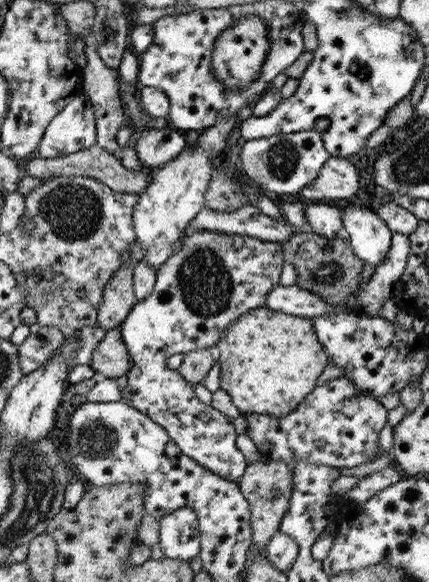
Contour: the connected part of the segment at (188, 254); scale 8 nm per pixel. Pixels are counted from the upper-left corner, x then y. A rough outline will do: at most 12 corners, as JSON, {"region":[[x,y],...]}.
{"region":[[194,231],[121,324],[133,407],[206,470],[232,419],[168,371],[265,306],[278,242]]}

